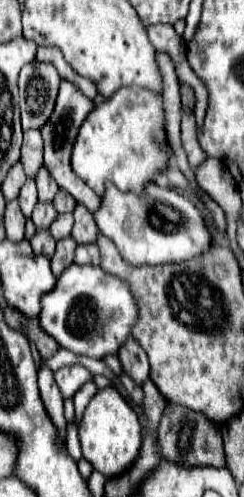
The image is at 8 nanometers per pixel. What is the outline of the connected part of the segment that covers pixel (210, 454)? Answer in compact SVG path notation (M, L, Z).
M167 403L165 413L161 417L159 449L161 449L161 455L165 455L165 459L173 463L185 463L185 467L201 467L201 465L225 467L221 429L211 421L207 421L201 413L187 411L185 407L179 407L173 403Z

